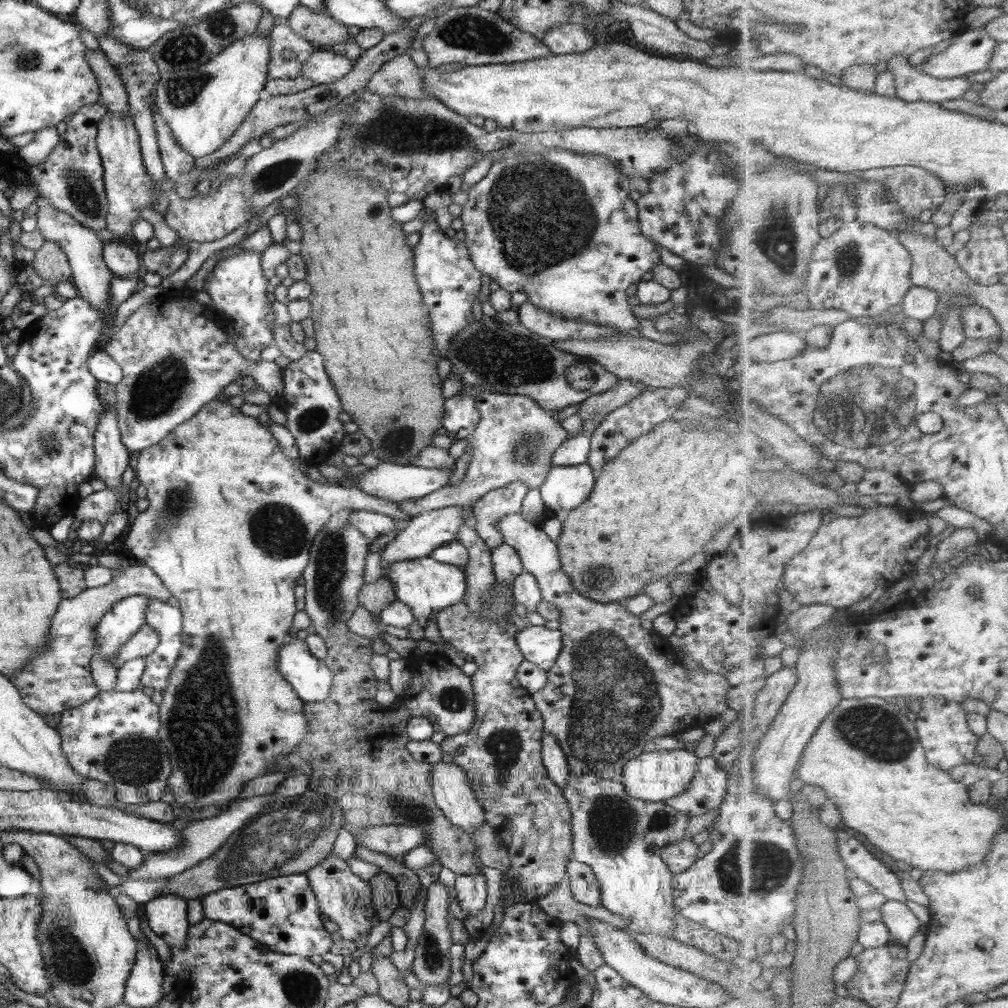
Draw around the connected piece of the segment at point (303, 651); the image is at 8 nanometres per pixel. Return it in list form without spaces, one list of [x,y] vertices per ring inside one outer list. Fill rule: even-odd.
[[[294,638],[278,647],[278,670],[303,702],[323,702],[329,696],[334,674],[310,653],[306,641]]]

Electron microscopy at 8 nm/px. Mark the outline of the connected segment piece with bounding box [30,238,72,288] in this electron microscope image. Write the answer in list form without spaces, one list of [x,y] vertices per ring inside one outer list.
[[[44,239],[44,244],[35,252],[34,260],[30,263],[36,274],[56,288],[61,281],[72,280],[71,266],[60,245]]]

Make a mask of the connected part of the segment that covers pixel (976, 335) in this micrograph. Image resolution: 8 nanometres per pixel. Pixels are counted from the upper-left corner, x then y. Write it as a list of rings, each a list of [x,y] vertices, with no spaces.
[[[979,303],[964,306],[964,328],[968,339],[1003,340],[1002,325],[990,309]]]

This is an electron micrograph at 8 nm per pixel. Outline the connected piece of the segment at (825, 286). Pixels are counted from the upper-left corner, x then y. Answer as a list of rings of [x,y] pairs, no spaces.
[[[857,220],[845,224],[831,237],[822,239],[822,243],[814,251],[814,260],[810,265],[810,275],[804,294],[809,304],[816,309],[840,308],[852,313],[853,318],[875,317],[906,300],[906,295],[915,286],[913,268],[914,255],[896,232]]]

